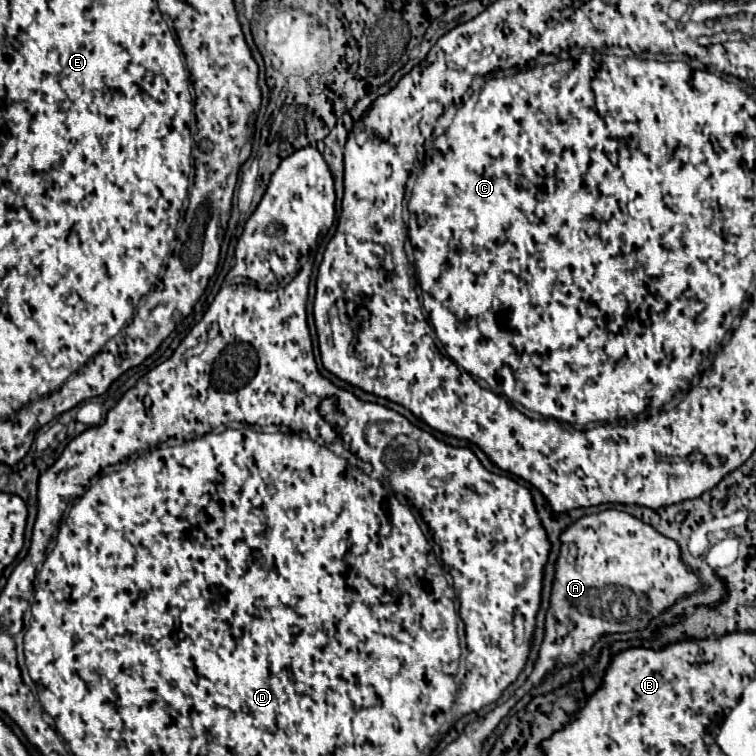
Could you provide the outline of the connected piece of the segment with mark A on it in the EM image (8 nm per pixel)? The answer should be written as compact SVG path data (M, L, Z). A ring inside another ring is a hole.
M611 508L579 518L561 534L561 542L551 608L547 612L547 634L535 672L527 680L533 686L553 672L559 660L563 666L571 666L607 634L645 630L655 616L675 602L705 588L701 574L681 560L681 548L675 540L621 510Z

